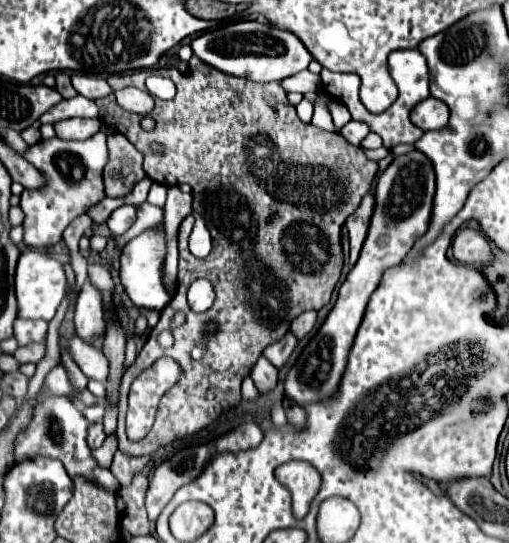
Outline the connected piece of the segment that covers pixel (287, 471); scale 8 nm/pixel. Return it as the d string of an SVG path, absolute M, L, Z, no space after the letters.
M287 462L275 470L275 476L291 494L295 520L305 518L309 504L321 486L319 472L307 462Z

